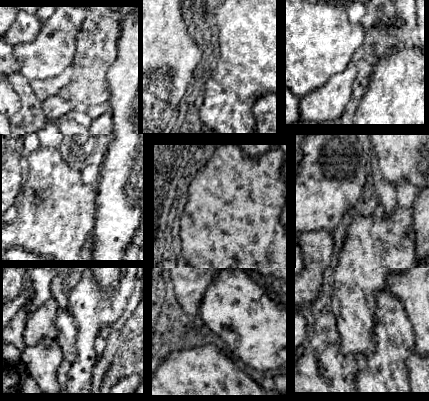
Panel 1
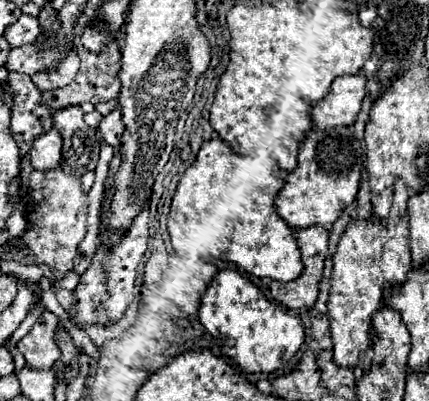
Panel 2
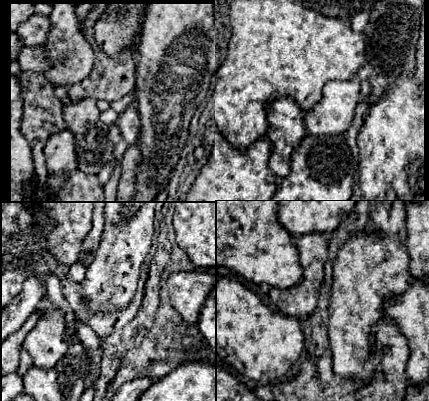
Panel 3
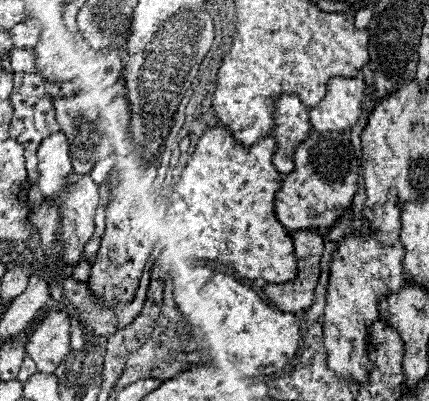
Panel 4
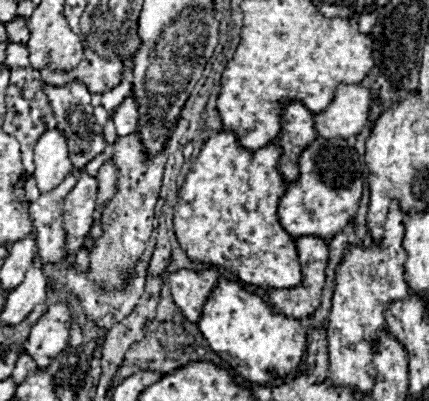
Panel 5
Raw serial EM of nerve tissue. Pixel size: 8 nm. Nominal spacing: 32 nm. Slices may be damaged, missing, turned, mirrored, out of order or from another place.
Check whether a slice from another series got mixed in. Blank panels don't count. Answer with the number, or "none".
none

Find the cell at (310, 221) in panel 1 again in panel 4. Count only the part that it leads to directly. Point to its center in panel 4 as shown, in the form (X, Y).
(323, 188)

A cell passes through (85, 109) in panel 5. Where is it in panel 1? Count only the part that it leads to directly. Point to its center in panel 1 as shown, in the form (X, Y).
(83, 145)

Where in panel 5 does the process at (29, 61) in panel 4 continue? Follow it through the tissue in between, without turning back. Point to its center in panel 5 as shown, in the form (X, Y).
(17, 55)

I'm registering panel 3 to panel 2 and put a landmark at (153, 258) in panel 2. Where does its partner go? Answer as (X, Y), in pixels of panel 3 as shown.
(158, 254)

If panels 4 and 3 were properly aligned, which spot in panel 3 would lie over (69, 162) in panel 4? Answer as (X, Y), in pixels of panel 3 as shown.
(76, 161)

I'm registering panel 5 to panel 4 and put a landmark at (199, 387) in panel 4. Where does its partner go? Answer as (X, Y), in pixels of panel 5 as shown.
(195, 382)

